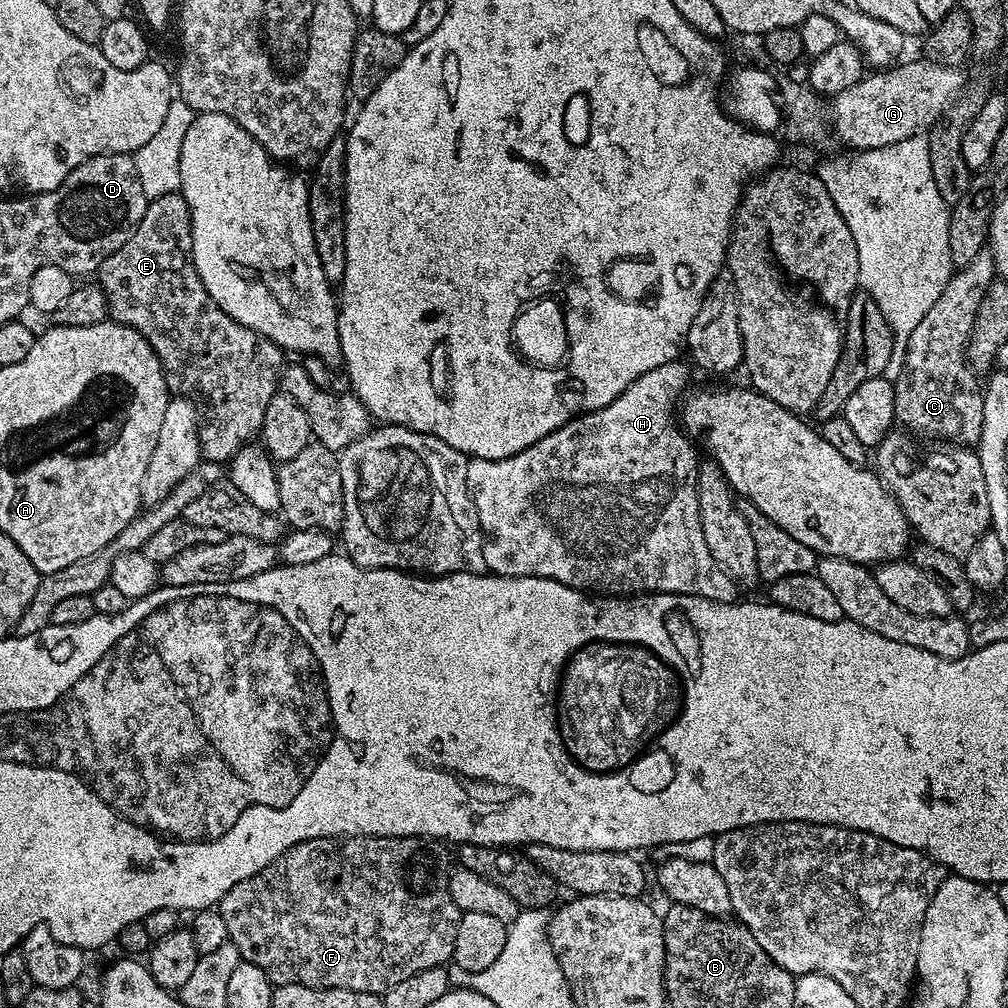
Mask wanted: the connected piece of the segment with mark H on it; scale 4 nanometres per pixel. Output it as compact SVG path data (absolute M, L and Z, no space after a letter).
M677 358L666 362L666 366L646 370L646 374L642 374L642 378L630 382L627 390L618 398L614 398L614 402L610 402L610 406L593 412L585 412L583 416L575 416L573 420L566 422L546 438L534 442L534 446L530 446L510 458L501 460L469 459L466 482L474 506L478 510L480 529L484 531L482 555L486 557L486 566L491 575L537 576L547 580L557 580L571 588L578 588L581 592L606 596L638 596L649 592L665 592L666 594L710 598L719 604L731 604L737 599L736 581L730 579L722 571L718 562L714 562L714 554L710 554L710 546L706 546L706 538L702 534L698 490L696 489L697 445L689 439L683 427L678 423L678 405L685 393L689 391L689 365L687 363L684 365L682 361L683 359Z

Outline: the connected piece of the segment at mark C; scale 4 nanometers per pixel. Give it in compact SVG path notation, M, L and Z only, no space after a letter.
M991 251L979 252L974 262L953 271L938 302L931 306L926 318L910 335L904 369L894 382L894 410L899 427L925 432L928 436L941 436L952 446L975 446L979 442L984 394L981 381L976 381L979 380L977 373L968 366L966 353L978 306L982 306L982 298L997 276Z

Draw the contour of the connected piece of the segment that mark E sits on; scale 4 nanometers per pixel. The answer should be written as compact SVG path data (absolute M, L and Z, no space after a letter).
M179 191L162 194L161 197L149 199L146 214L142 214L142 222L138 222L138 226L132 231L132 237L122 246L118 246L118 250L114 250L114 254L110 254L110 258L106 258L106 262L102 262L102 266L98 269L98 283L100 289L106 294L109 317L117 324L125 324L127 328L134 329L138 334L142 334L142 338L146 338L146 342L150 342L154 354L160 359L160 365L164 367L164 377L169 393L188 398L193 395L192 391L196 391L208 396L209 412L208 416L206 412L206 419L200 429L201 453L228 452L227 454L235 454L237 450L245 447L251 441L248 440L251 436L255 437L259 433L262 426L262 414L266 414L266 402L270 402L270 398L274 398L274 394L278 391L280 374L286 367L286 353L277 344L270 342L270 338L234 322L234 318L230 318L230 314L226 314L216 305L214 298L210 298L210 294L202 285L201 278L198 277L197 268L192 262L191 251L192 223L190 222L190 210L186 206L184 197L180 195Z

